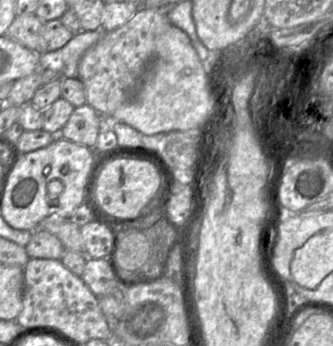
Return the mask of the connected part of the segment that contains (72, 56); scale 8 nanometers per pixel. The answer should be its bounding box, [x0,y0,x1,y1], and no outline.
[40,29,102,77]

